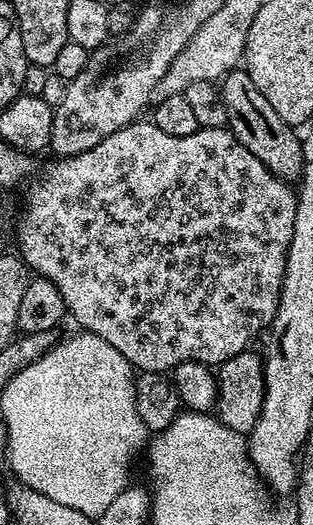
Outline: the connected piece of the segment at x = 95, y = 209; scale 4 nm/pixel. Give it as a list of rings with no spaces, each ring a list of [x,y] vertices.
[[[150,122],[140,123],[127,124],[122,130],[110,134],[110,138],[102,138],[102,142],[98,142],[98,146],[90,146],[90,150],[73,156],[62,156],[53,159],[53,164],[28,188],[28,197],[24,200],[24,209],[20,212],[20,221],[16,224],[16,240],[20,243],[19,255],[36,276],[44,276],[50,282],[54,282],[54,286],[58,286],[58,294],[62,294],[62,302],[67,315],[71,319],[73,316],[81,324],[79,327],[83,331],[91,332],[93,336],[102,338],[107,344],[114,346],[114,350],[118,350],[118,354],[122,354],[122,358],[126,358],[132,363],[133,369],[139,370],[141,373],[168,374],[182,362],[202,362],[209,366],[225,364],[230,358],[234,358],[234,354],[249,351],[251,344],[248,343],[263,328],[264,331],[271,329],[272,320],[276,317],[276,311],[278,310],[280,291],[286,274],[286,258],[290,250],[290,238],[294,234],[297,193],[289,181],[278,179],[271,170],[266,166],[262,166],[262,162],[258,162],[258,158],[254,158],[254,154],[250,154],[250,150],[246,150],[246,146],[242,146],[242,142],[238,142],[238,138],[234,138],[234,134],[229,132],[227,128],[200,128],[194,134],[186,134],[186,138],[174,138],[174,134],[166,134]]]

